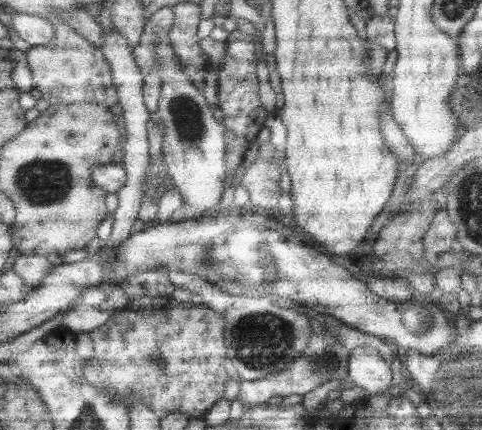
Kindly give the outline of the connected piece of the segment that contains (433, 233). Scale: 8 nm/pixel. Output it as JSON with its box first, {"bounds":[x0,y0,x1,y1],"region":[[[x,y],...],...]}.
{"bounds":[422,209,458,263],"region":[[[446,209],[436,211],[436,215],[432,217],[432,223],[422,239],[422,247],[424,247],[424,257],[428,263],[434,263],[434,259],[440,253],[450,253],[458,247],[456,245],[456,227],[450,221]]]}

